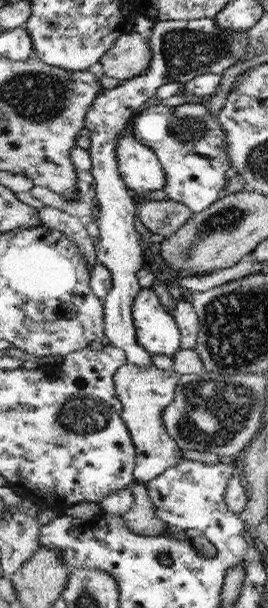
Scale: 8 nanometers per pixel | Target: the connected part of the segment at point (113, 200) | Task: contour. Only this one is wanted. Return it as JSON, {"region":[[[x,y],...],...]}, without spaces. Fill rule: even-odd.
{"region":[[[212,18],[186,21],[157,21],[147,37],[150,48],[149,68],[139,76],[128,78],[118,87],[107,89],[95,101],[94,109],[87,118],[87,129],[91,131],[93,156],[92,174],[96,177],[95,186],[101,214],[97,216],[102,236],[97,242],[98,261],[111,269],[114,274],[114,289],[109,293],[106,303],[106,336],[110,344],[125,351],[125,363],[148,367],[153,364],[153,355],[138,342],[132,306],[134,298],[143,288],[138,281],[138,272],[143,266],[143,250],[139,236],[133,228],[135,202],[123,179],[119,164],[119,141],[123,137],[127,120],[142,110],[141,106],[155,96],[157,88],[169,82],[183,86],[200,74],[222,74],[230,66],[243,62],[246,50],[250,47],[248,30],[229,30],[218,26]]]}

